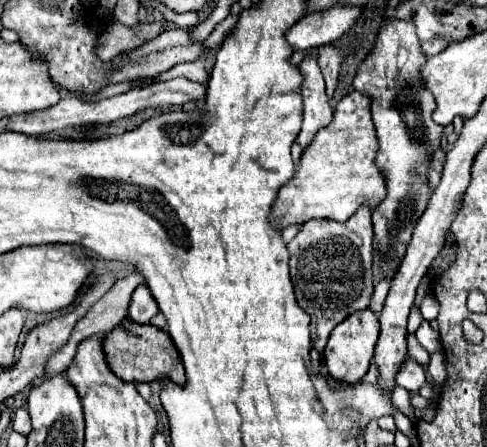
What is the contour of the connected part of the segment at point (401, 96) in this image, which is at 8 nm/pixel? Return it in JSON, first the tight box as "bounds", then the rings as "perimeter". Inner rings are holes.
{"bounds":[353,21,445,281],"perimeter":[[[391,21],[381,27],[373,53],[369,53],[369,61],[359,65],[353,79],[353,87],[371,99],[371,115],[379,141],[375,163],[387,185],[385,199],[373,209],[375,259],[387,281],[393,281],[405,257],[407,243],[411,241],[413,227],[427,209],[431,197],[427,173],[431,171],[435,151],[441,147],[445,129],[431,119],[433,97],[429,97],[429,93],[421,89],[421,81],[417,81],[417,65],[421,65],[421,61],[425,61],[425,55],[421,53],[413,25]]]}

